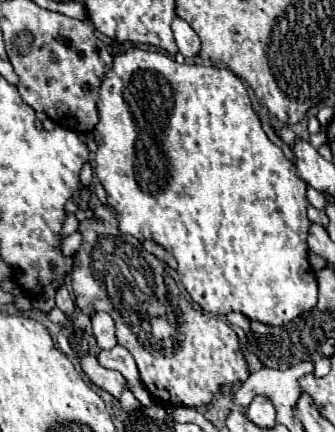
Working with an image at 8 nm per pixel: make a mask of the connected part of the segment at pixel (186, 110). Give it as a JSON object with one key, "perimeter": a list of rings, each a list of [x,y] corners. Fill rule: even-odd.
{"perimeter":[[[129,49],[117,53],[113,57],[113,65],[105,71],[105,77],[99,87],[99,123],[93,131],[97,153],[95,153],[95,171],[101,185],[107,191],[107,205],[115,213],[119,221],[119,231],[123,235],[133,235],[139,241],[151,239],[163,245],[173,257],[177,259],[179,279],[185,285],[191,299],[201,305],[205,311],[213,315],[227,315],[231,311],[243,313],[251,321],[259,321],[265,325],[285,325],[301,315],[305,309],[313,309],[317,303],[317,281],[315,273],[311,273],[311,265],[307,261],[307,189],[305,181],[297,177],[295,165],[283,155],[283,151],[269,141],[265,131],[261,129],[261,121],[257,113],[251,109],[251,101],[243,83],[229,71],[219,67],[205,67],[205,65],[187,65],[177,63],[173,57],[163,55],[161,51],[143,51],[143,49]]]}

